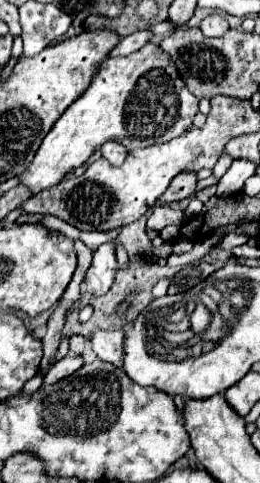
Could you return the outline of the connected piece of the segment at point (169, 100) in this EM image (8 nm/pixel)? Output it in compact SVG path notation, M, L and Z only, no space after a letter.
M146 43L144 47L140 47L136 53L130 53L128 57L104 59L92 83L88 85L88 89L60 115L60 119L54 123L50 133L44 137L32 163L20 175L20 185L28 187L32 195L58 185L66 177L66 173L86 163L88 157L110 139L122 143L128 151L136 147L150 147L150 145L166 143L182 135L192 125L192 119L196 113L198 113L198 99L188 91L188 87L184 85L182 77L176 71L176 65L158 45Z

